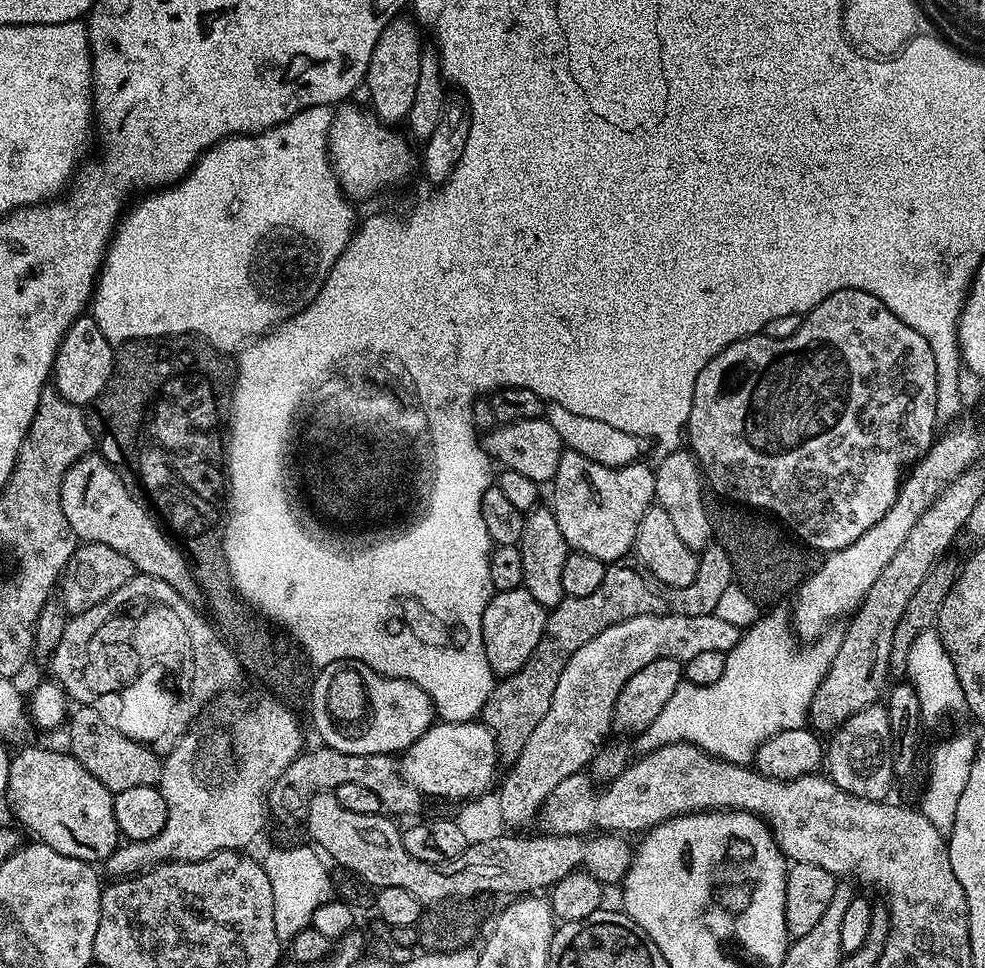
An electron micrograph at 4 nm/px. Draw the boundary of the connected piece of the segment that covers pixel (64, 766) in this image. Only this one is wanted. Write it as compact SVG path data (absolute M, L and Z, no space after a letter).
M24 748L12 756L6 803L15 823L25 824L39 843L58 850L58 854L89 862L106 862L114 854L122 837L118 822L114 822L113 795L67 751Z

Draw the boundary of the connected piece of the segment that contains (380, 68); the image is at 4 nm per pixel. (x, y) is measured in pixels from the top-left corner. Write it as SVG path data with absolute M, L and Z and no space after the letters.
M397 18L382 30L378 42L374 46L374 54L370 54L370 66L366 77L366 89L372 99L371 111L376 119L383 120L389 126L407 121L410 106L414 106L414 89L418 86L418 66L420 65L421 29L415 19Z

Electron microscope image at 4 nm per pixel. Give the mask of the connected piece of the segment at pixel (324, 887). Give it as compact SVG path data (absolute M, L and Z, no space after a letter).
M306 846L278 848L270 851L262 860L273 891L275 933L282 942L291 941L294 934L309 927L314 910L334 896L329 869L326 870L319 853L313 847Z

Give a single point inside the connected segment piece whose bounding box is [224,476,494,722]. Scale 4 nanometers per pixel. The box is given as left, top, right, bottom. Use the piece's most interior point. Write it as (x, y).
(414, 609)

